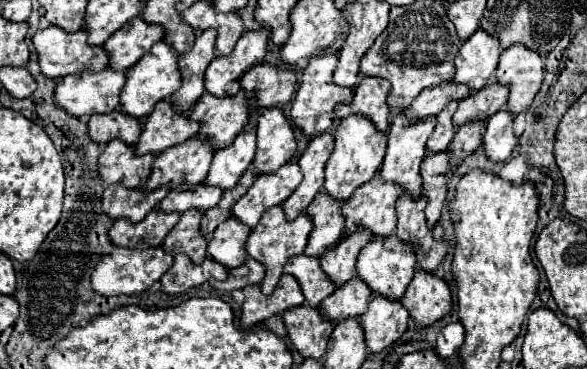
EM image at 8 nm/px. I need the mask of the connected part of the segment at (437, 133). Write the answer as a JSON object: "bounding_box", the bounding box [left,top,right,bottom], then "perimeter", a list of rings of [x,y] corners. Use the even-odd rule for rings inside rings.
{"bounding_box":[426,100,458,154],"perimeter":[[[452,100],[452,102],[448,102],[448,106],[436,116],[438,122],[436,122],[434,132],[432,132],[430,138],[428,138],[426,154],[436,154],[436,152],[442,152],[442,150],[448,148],[452,136],[456,134],[456,128],[452,126],[452,114],[456,112],[456,108],[458,108],[458,102]]]}

